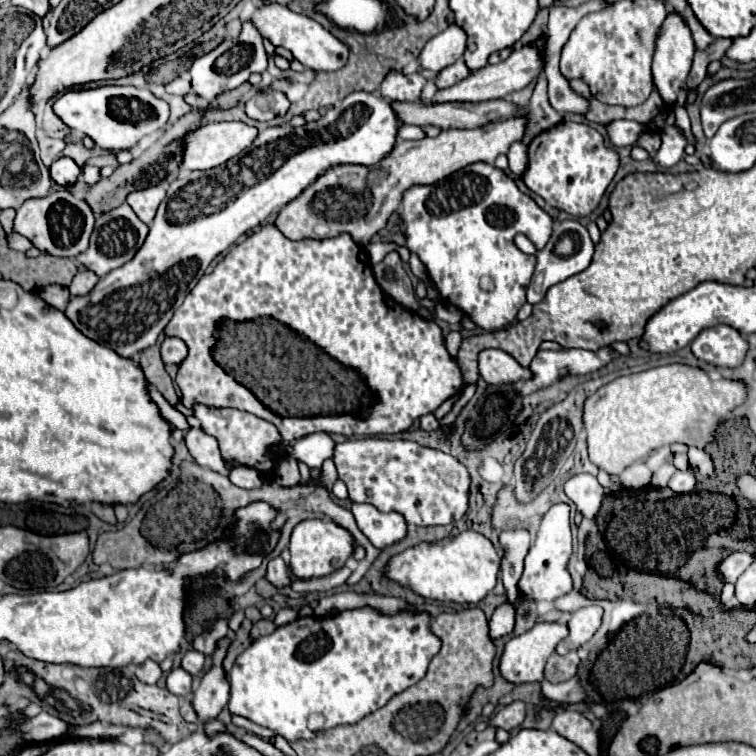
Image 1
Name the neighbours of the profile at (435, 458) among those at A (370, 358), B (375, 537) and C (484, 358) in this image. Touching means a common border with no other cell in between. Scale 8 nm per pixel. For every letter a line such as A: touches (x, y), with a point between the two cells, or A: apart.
A: touches (367, 436)
B: touches (383, 511)
C: apart

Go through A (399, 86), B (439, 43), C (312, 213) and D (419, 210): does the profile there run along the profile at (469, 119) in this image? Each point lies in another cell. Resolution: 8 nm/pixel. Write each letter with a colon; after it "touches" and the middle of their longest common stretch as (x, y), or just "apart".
A: touches (403, 101)
B: apart
C: touches (479, 126)
D: apart

